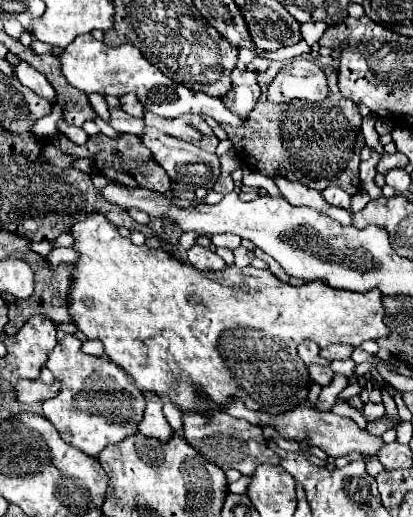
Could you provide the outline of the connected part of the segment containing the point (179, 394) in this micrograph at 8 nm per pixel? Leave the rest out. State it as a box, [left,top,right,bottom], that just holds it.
[69,215,391,415]

